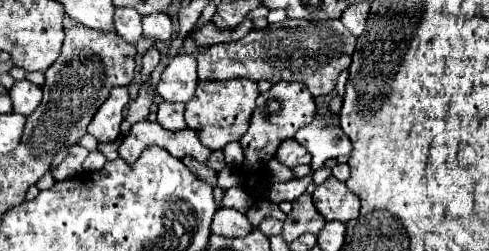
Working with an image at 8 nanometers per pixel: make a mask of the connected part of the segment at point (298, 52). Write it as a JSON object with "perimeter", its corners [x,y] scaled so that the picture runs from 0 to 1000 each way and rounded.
{"perimeter":[[[581,76],[577,92],[548,100],[544,116],[511,124],[507,139],[499,139],[487,163],[442,171],[442,179],[409,203],[405,211],[405,323],[417,331],[417,323],[458,323],[458,315],[487,315],[487,307],[503,307],[503,315],[519,315],[519,323],[544,315],[552,331],[613,323],[630,347],[638,386],[671,378],[683,363],[687,315],[699,291],[699,275],[708,275],[720,243],[724,171],[728,171],[728,155],[716,147],[716,131],[708,131],[708,116],[695,84],[593,84],[593,76]]]}

